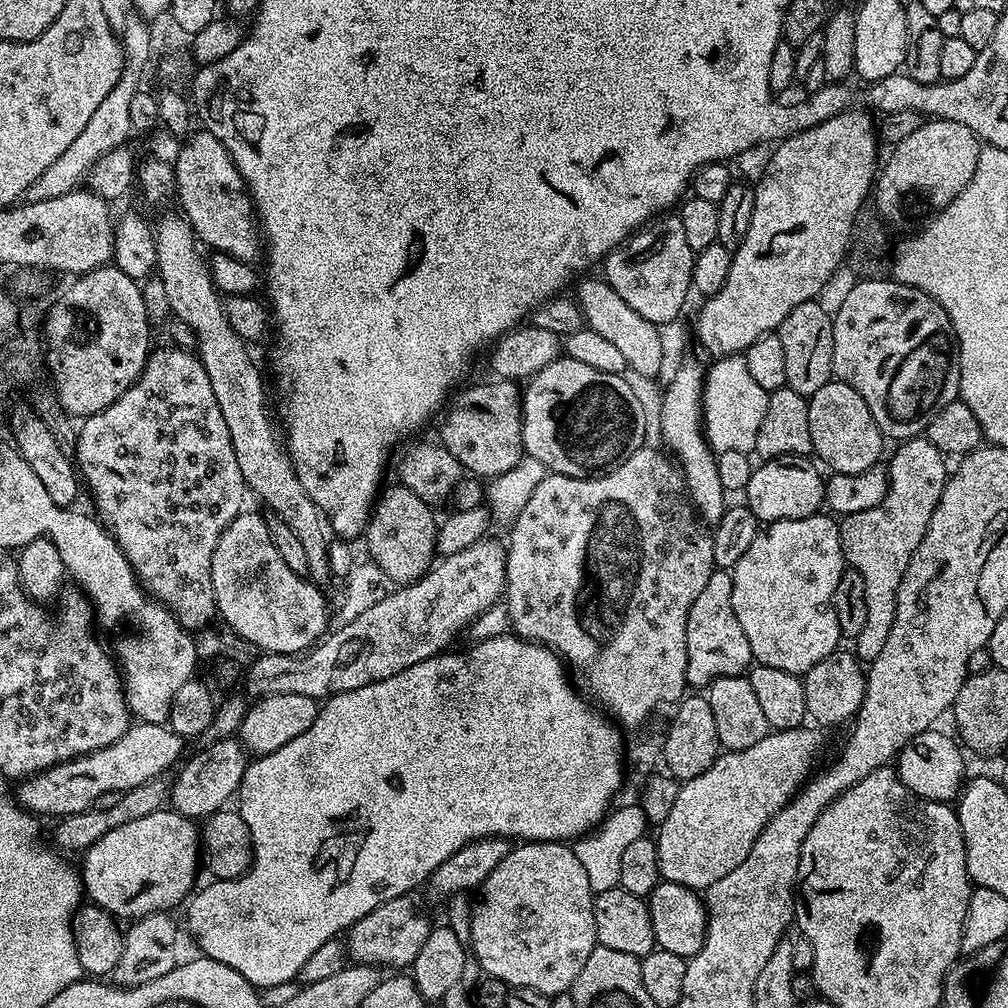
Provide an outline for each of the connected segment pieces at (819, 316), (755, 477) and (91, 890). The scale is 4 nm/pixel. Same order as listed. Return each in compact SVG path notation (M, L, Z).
M816 300L802 302L802 306L794 306L790 314L780 324L778 335L782 342L782 354L786 357L786 385L798 394L810 397L828 381L833 379L834 366L834 330L832 316Z
M776 456L753 467L746 489L746 503L757 520L765 525L773 524L775 520L801 520L817 515L825 507L826 480L823 475L820 477L821 469L810 461L808 456Z
M161 810L154 814L146 814L146 818L134 818L134 822L126 822L126 826L114 826L114 830L110 830L108 834L102 834L102 838L98 838L96 842L86 849L83 853L84 872L82 868L82 888L86 893L87 899L93 904L97 904L99 908L105 910L112 916L123 918L125 921L131 922L141 916L149 916L155 912L168 912L172 910L175 904L183 905L189 899L190 893L193 891L192 883L196 880L196 864L198 868L198 857L202 852L202 836L189 817L183 816L181 812L175 810Z

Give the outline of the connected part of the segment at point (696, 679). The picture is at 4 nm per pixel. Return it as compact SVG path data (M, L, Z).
M714 570L702 586L702 594L694 598L686 618L686 678L696 690L707 689L708 683L719 676L738 676L747 673L753 663L750 642L742 634L738 614L732 605L732 574L728 570Z

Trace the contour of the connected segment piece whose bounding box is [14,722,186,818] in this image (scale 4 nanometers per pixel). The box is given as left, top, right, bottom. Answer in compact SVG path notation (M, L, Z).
M136 722L126 730L126 734L122 734L122 738L118 738L118 742L85 756L55 764L45 772L19 781L17 788L20 789L14 792L14 799L25 812L40 818L63 818L78 814L93 807L98 794L129 792L134 790L134 786L142 786L142 782L164 776L167 768L180 755L185 755L184 744L185 737L177 734L168 724Z

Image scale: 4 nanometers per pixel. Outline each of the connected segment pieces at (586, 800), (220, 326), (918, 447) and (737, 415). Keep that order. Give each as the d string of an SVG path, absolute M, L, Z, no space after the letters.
M505 634L503 636L495 636L494 638L475 641L471 646L473 648L470 649L468 653L445 650L438 656L431 656L422 662L418 662L414 666L410 666L406 670L402 670L402 674L394 674L394 678L382 678L382 682L374 682L370 686L358 686L358 690L346 690L337 696L327 697L327 699L319 705L319 712L314 718L313 725L310 726L305 733L299 734L293 741L286 743L286 745L278 750L274 750L273 753L257 755L255 759L249 763L248 769L244 772L244 777L240 783L240 790L238 793L238 801L240 800L240 805L238 805L238 811L250 830L250 838L252 839L252 864L248 867L247 872L242 873L238 878L234 878L233 880L213 879L211 882L208 882L212 884L206 885L200 893L197 891L186 904L186 909L188 908L188 932L194 939L196 939L196 944L200 947L199 951L203 953L203 955L208 956L214 962L222 962L222 966L230 966L230 970L238 970L238 974L242 974L242 978L246 978L246 982L250 982L257 990L276 988L279 984L288 984L295 978L295 976L297 979L297 977L303 973L306 962L310 962L310 958L314 954L314 950L318 950L318 946L322 946L326 942L337 939L341 934L347 933L352 925L357 924L362 918L366 918L366 914L370 914L370 910L382 906L382 902L390 902L390 898L409 895L413 890L416 890L416 887L418 887L423 880L425 883L425 881L431 877L432 872L438 870L438 866L442 866L442 862L446 862L446 858L458 854L458 850L462 850L464 845L469 844L471 840L507 838L512 842L535 842L537 840L575 842L579 838L587 836L589 832L604 820L610 809L613 807L614 801L617 799L622 785L625 783L623 780L624 760L626 764L626 750L624 754L624 740L620 737L620 735L622 735L621 729L617 727L611 719L606 718L603 711L593 707L593 705L589 703L589 701L585 699L575 687L573 687L570 683L570 676L566 671L564 661L561 660L555 652L549 650L546 645L534 644L530 640L521 640L520 637L515 634Z
M182 214L166 216L155 221L156 233L156 266L155 271L160 277L162 286L166 286L166 302L169 313L177 316L196 332L195 351L198 353L206 375L210 377L210 387L214 390L214 398L218 398L218 410L222 410L222 418L226 418L226 426L230 426L230 442L234 446L234 458L238 458L238 470L242 470L242 478L249 493L256 492L256 496L266 504L273 515L282 518L294 530L294 534L301 540L306 553L306 572L313 581L329 579L328 547L329 533L326 531L326 520L319 506L302 490L298 482L298 474L288 457L285 441L272 429L272 420L268 417L268 408L264 405L264 380L256 369L254 361L248 357L249 345L242 337L230 328L230 322L224 313L224 300L212 280L212 274L207 263L200 261L201 249L190 222Z
M927 438L905 440L897 448L900 449L893 454L892 461L887 461L886 464L888 470L888 493L886 494L886 498L882 498L882 502L878 502L878 506L874 506L870 510L862 510L858 514L850 514L839 521L840 545L844 551L845 565L854 570L858 570L858 574L862 574L862 582L866 582L866 622L862 625L862 634L858 634L854 638L856 658L861 662L870 662L874 658L878 658L878 654L882 654L882 650L886 646L886 638L890 638L890 626L894 626L894 614L896 613L896 603L898 602L898 586L902 586L902 574L906 574L906 566L910 566L910 558L914 558L914 550L918 550L918 546L930 526L930 518L934 514L934 506L938 506L938 502L942 498L944 483L948 481L950 475L950 468L944 465L946 463L944 453L940 452L938 446L931 444Z
M742 354L722 356L706 368L703 393L703 432L714 453L726 450L755 453L758 426L766 414L768 392L758 386Z

